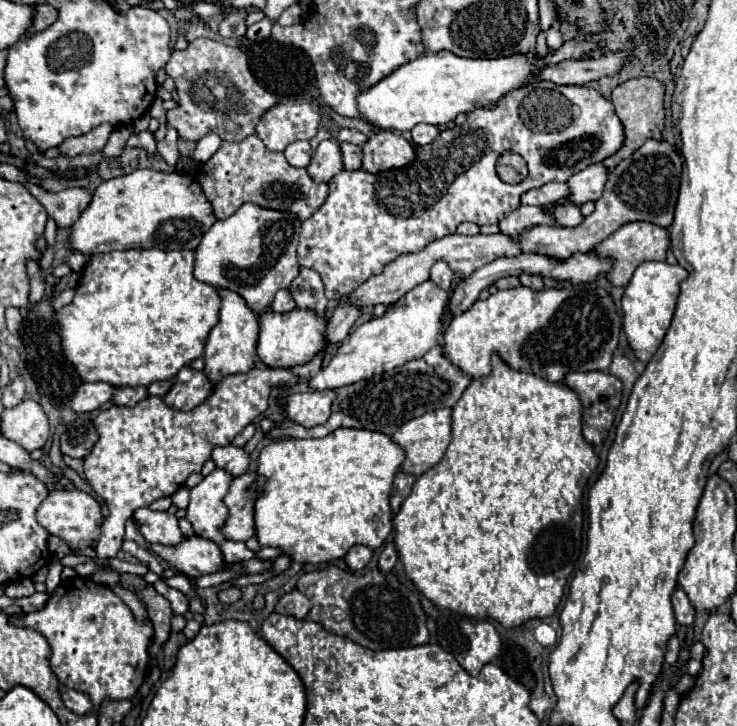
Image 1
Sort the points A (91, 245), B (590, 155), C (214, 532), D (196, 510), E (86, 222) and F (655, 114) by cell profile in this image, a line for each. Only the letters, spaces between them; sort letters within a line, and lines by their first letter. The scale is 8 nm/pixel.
A E
B
C D
F

